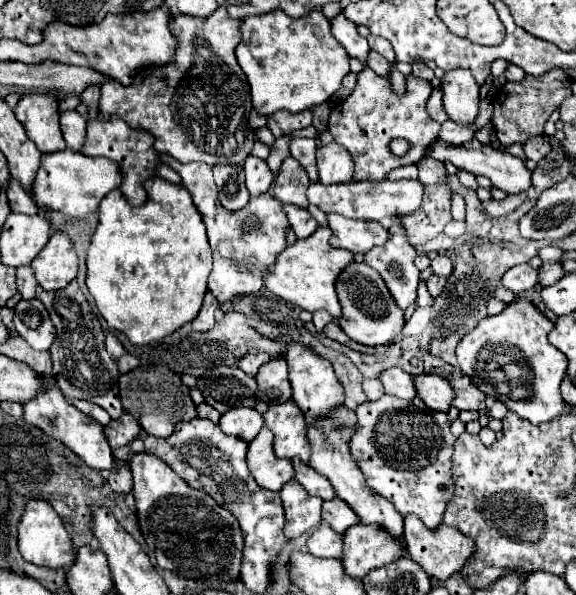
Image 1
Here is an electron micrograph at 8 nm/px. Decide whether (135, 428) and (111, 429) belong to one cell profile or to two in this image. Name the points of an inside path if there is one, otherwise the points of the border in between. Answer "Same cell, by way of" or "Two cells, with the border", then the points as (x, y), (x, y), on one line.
Same cell, by way of (123, 429)

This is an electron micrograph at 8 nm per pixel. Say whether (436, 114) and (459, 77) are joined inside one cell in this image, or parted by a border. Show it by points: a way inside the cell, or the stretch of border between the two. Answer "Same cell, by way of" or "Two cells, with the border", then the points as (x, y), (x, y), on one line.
Two cells, with the border (440, 86), (443, 92), (443, 107), (446, 109), (449, 119)

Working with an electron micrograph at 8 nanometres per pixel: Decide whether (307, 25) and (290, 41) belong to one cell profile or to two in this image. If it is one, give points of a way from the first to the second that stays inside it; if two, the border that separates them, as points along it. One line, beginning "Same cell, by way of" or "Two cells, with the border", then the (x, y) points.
Same cell, by way of (303, 36)

